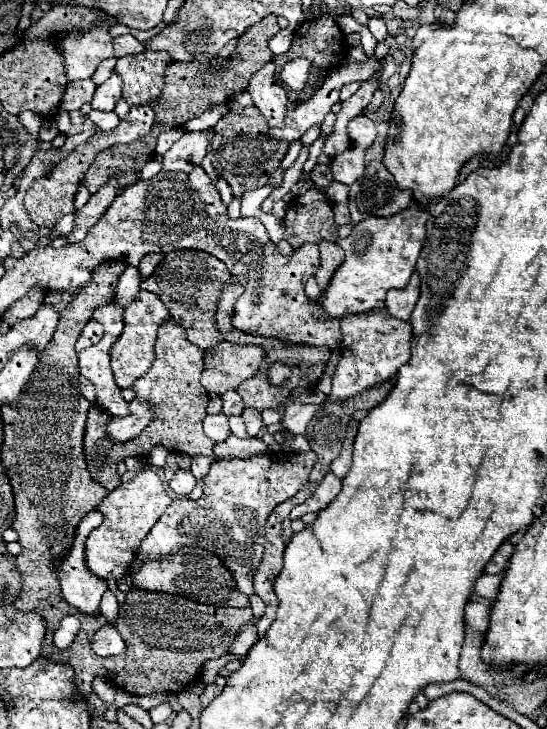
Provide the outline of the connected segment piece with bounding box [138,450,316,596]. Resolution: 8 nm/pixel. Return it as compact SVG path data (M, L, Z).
M302 452L302 454L274 454L274 456L252 456L248 460L216 460L210 466L210 474L206 476L206 486L204 486L204 494L198 500L174 500L166 512L162 514L162 518L152 526L152 530L148 532L148 536L144 538L144 542L140 544L138 556L142 558L142 562L146 562L148 558L162 558L172 554L172 550L178 550L180 546L202 546L208 550L214 550L220 556L220 536L222 530L226 528L226 542L228 548L222 554L222 562L228 566L228 570L232 572L238 590L246 596L252 596L252 576L256 574L256 568L262 560L262 552L264 552L264 526L266 526L266 518L270 516L270 512L284 500L292 498L306 482L308 476L312 472L316 464L316 454L310 452Z

